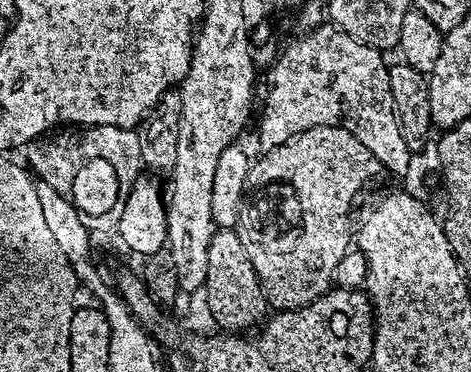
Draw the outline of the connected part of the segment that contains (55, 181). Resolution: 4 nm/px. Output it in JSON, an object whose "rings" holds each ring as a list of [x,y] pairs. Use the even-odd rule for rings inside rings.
{"rings":[[[98,125],[97,127],[81,127],[79,129],[60,129],[55,133],[45,133],[39,139],[27,144],[27,166],[36,179],[46,181],[46,185],[52,186],[62,197],[70,197],[70,185],[72,177],[76,175],[76,163],[84,155],[104,155],[112,161],[108,163],[112,169],[116,169],[116,193],[122,197],[129,197],[131,187],[137,178],[142,175],[140,161],[140,146],[135,130],[114,125]],[[68,147],[68,153],[66,153]],[[84,153],[84,155],[82,155]],[[50,179],[50,181],[47,181]]]}

